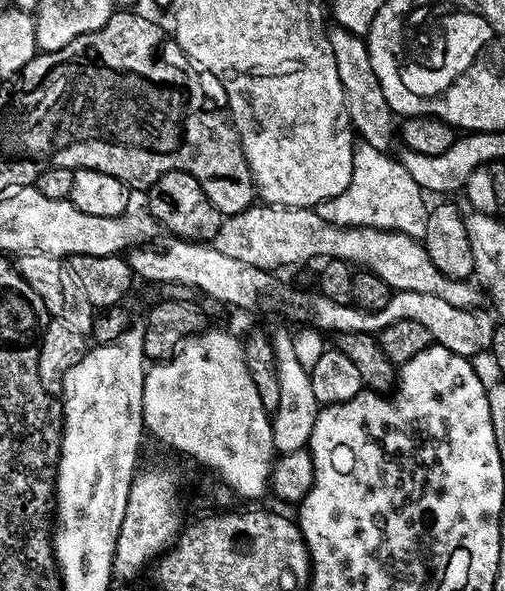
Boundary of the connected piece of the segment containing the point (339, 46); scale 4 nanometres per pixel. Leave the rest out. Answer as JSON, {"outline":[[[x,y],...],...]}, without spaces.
{"outline":[[[337,27],[331,28],[329,35],[332,55],[336,55],[336,72],[340,74],[340,83],[344,87],[344,99],[355,134],[361,140],[372,143],[372,147],[389,150],[394,137],[396,141],[396,115],[388,107],[388,99],[384,99],[376,71],[372,71],[372,59],[366,50],[365,40],[357,33]]]}

